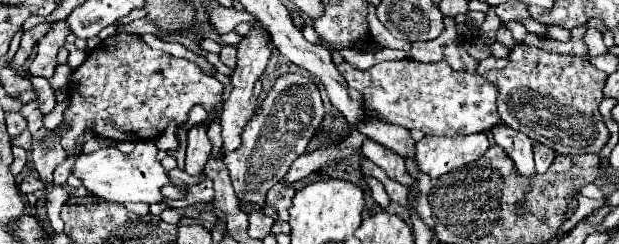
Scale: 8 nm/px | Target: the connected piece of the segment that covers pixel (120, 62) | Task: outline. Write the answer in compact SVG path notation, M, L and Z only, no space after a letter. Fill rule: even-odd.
M112 35L106 41L102 41L86 59L84 65L80 65L70 81L68 81L68 99L70 105L64 111L62 123L68 127L56 127L54 131L60 135L60 145L66 151L66 157L80 155L82 145L78 145L78 139L84 137L84 133L92 133L94 137L112 139L112 141L150 141L164 133L164 129L174 121L176 125L186 123L188 113L194 105L202 105L208 115L214 119L220 117L220 109L224 105L222 97L222 83L206 73L200 71L196 63L190 63L188 59L176 59L164 51L150 49L138 35Z

